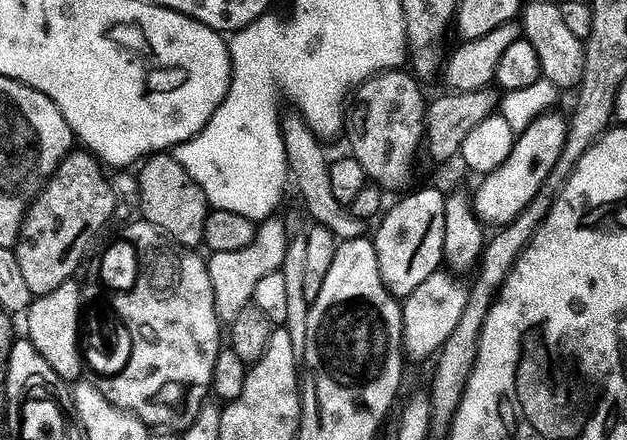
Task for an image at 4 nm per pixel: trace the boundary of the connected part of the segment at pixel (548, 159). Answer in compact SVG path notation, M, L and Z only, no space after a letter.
M550 111L537 118L535 122L524 133L518 134L513 147L513 155L509 155L509 159L505 159L505 163L501 163L501 167L497 167L497 171L486 174L482 178L483 181L479 185L479 190L473 193L475 214L484 226L497 225L495 227L504 227L513 224L519 215L533 202L534 196L541 191L542 184L549 178L549 173L556 167L557 161L561 158L561 153L565 150L565 143L568 130L568 118L557 113L558 111Z

